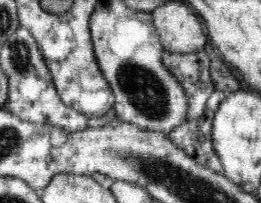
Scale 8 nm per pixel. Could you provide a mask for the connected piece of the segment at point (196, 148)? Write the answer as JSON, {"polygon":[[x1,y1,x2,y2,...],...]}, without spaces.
{"polygon":[[215,90,207,101,202,117,193,123,181,123,170,134,170,139,176,146,216,173,221,173,223,167,220,157,216,156,213,149,211,127,216,109,226,98,226,93]]}

